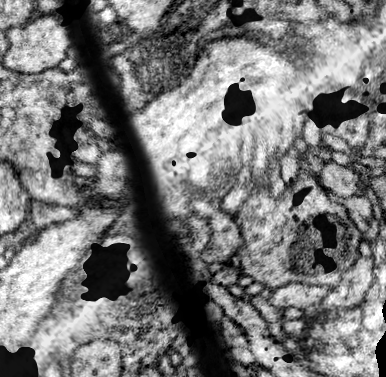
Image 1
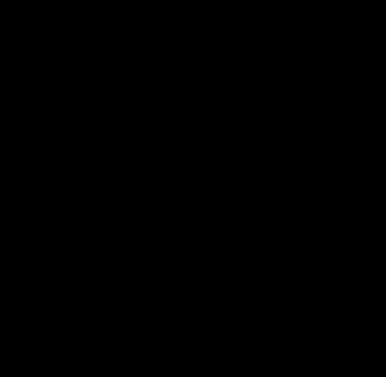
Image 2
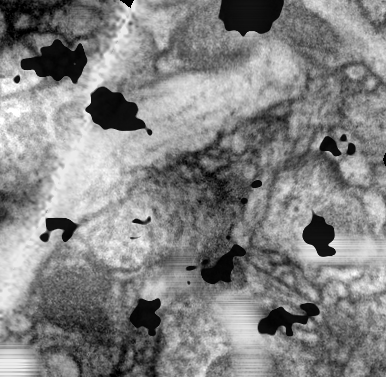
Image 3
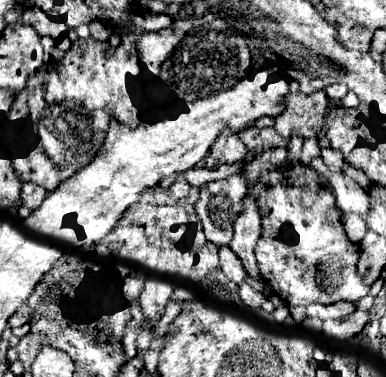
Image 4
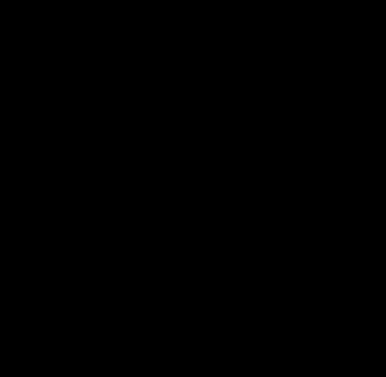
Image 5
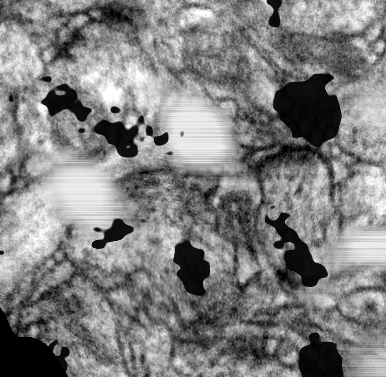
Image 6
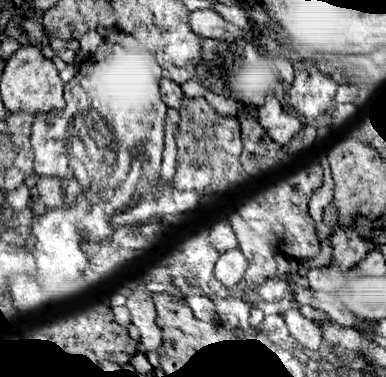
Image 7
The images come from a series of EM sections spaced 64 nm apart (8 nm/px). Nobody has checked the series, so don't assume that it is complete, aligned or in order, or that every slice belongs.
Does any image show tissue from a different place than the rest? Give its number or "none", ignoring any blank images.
none

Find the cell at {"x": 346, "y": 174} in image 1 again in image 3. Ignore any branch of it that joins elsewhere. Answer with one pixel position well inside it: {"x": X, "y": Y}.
{"x": 353, "y": 169}

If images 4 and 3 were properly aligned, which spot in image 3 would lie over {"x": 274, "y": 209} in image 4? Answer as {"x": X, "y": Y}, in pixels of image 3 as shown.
{"x": 281, "y": 189}

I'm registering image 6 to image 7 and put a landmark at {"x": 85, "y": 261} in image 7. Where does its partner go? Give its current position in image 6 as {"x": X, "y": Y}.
{"x": 62, "y": 227}

